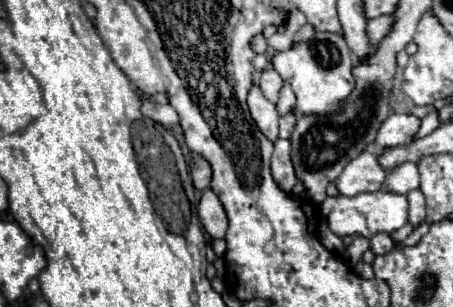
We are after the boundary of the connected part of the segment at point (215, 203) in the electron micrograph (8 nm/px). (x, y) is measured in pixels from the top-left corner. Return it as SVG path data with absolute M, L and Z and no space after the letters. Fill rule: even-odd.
M212 188L202 192L200 204L198 204L198 216L200 216L204 230L212 238L224 238L224 234L228 230L228 218L226 218L220 198L216 196L216 192Z

